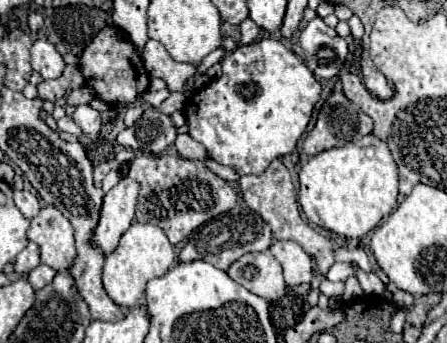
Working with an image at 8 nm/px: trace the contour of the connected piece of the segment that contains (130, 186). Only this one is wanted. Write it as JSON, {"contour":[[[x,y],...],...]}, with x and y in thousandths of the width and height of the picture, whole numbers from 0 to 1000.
{"contour":[[[275,516],[235,574],[221,615],[221,650],[208,668],[208,720],[235,743],[253,738],[271,685],[293,662],[302,638],[311,534],[293,516]]]}

